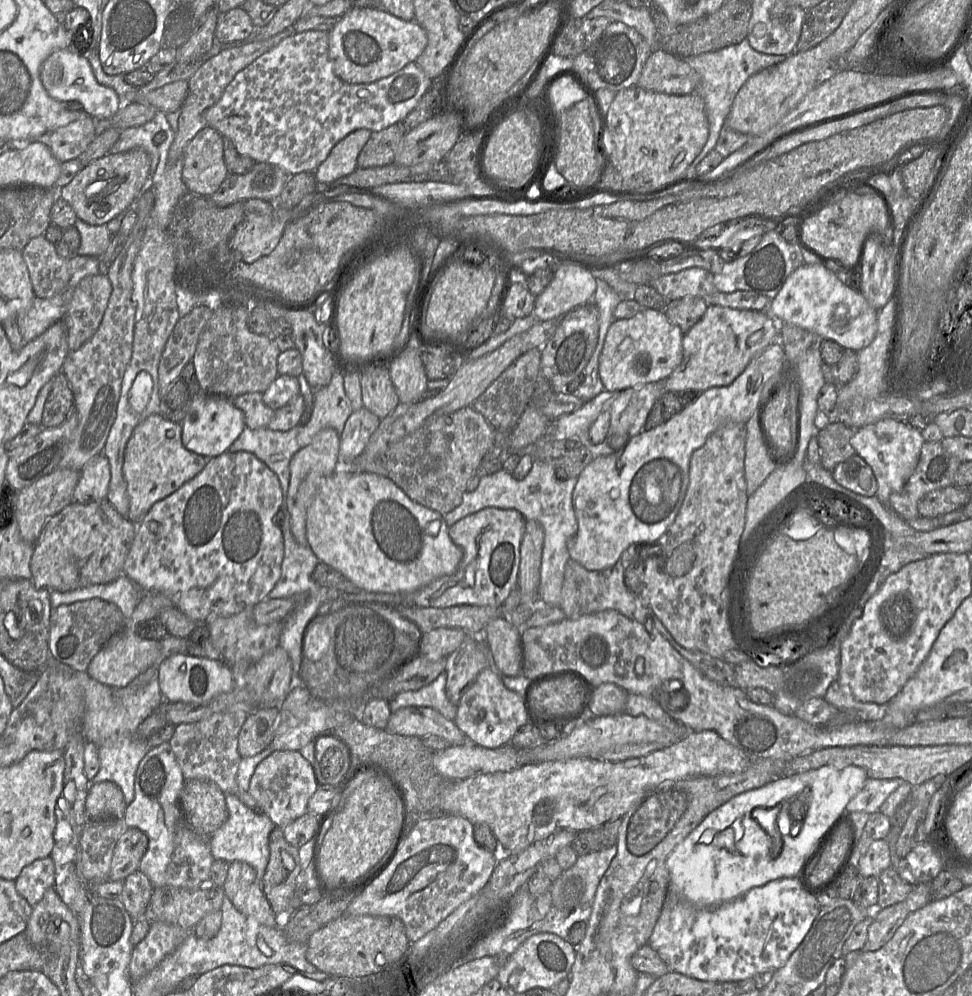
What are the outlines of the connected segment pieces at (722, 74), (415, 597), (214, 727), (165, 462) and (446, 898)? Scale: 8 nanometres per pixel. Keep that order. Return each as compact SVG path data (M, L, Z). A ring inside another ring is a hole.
M745 39L738 44L730 45L716 51L681 59L688 63L700 76L700 81L695 92L698 92L698 95L704 100L709 125L709 133L704 147L689 165L683 176L691 177L695 175L697 165L715 148L720 131L730 113L739 86L755 73L781 63L786 59L786 56L757 52Z
M487 507L460 519L448 529L451 540L463 551L463 558L456 571L437 578L418 590L398 593L404 594L406 605L422 608L448 608L459 605L502 606L518 585L520 546L525 532L525 522L519 511L496 507Z
M234 703L227 710L200 721L175 725L175 732L169 744L186 780L213 782L225 794L236 795L251 809L257 802L248 791L241 790L237 783L237 772L242 760L238 749L238 736L250 712L250 704Z
M152 414L138 424L127 442L123 464L123 476L130 499L130 521L134 524L140 522L156 502L194 479L204 469L208 459L184 447L180 423L162 414Z
M443 815L440 817L434 817L430 819L422 819L416 823L412 828L410 828L406 839L402 843L397 855L394 860L387 868L387 870L377 878L370 886L368 886L363 892L357 895L357 898L353 899L343 916L359 916L359 915L369 915L369 916L389 916L399 918L405 926L406 934L410 943L415 943L422 937L424 937L428 932L436 928L441 921L443 921L447 916L449 916L456 908L458 908L462 903L473 897L479 890L481 890L485 884L490 879L493 870L496 866L495 854L480 847L474 839L473 824L466 818L458 815Z

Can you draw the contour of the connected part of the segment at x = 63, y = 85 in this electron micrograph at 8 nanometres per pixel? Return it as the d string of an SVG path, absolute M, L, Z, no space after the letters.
M70 48L50 54L42 62L39 75L50 97L62 102L79 102L86 114L95 119L112 117L123 104L114 89L101 85L97 81L88 59Z

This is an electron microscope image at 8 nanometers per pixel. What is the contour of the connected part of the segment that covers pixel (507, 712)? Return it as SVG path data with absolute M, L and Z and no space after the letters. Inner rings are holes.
M485 668L460 699L455 723L474 744L495 749L509 744L515 733L528 722L521 697L508 689L500 676Z

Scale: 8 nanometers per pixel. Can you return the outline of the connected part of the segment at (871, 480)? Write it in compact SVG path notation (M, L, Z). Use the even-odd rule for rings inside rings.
M857 453L837 464L831 474L842 487L859 495L876 495L877 481L871 467Z

